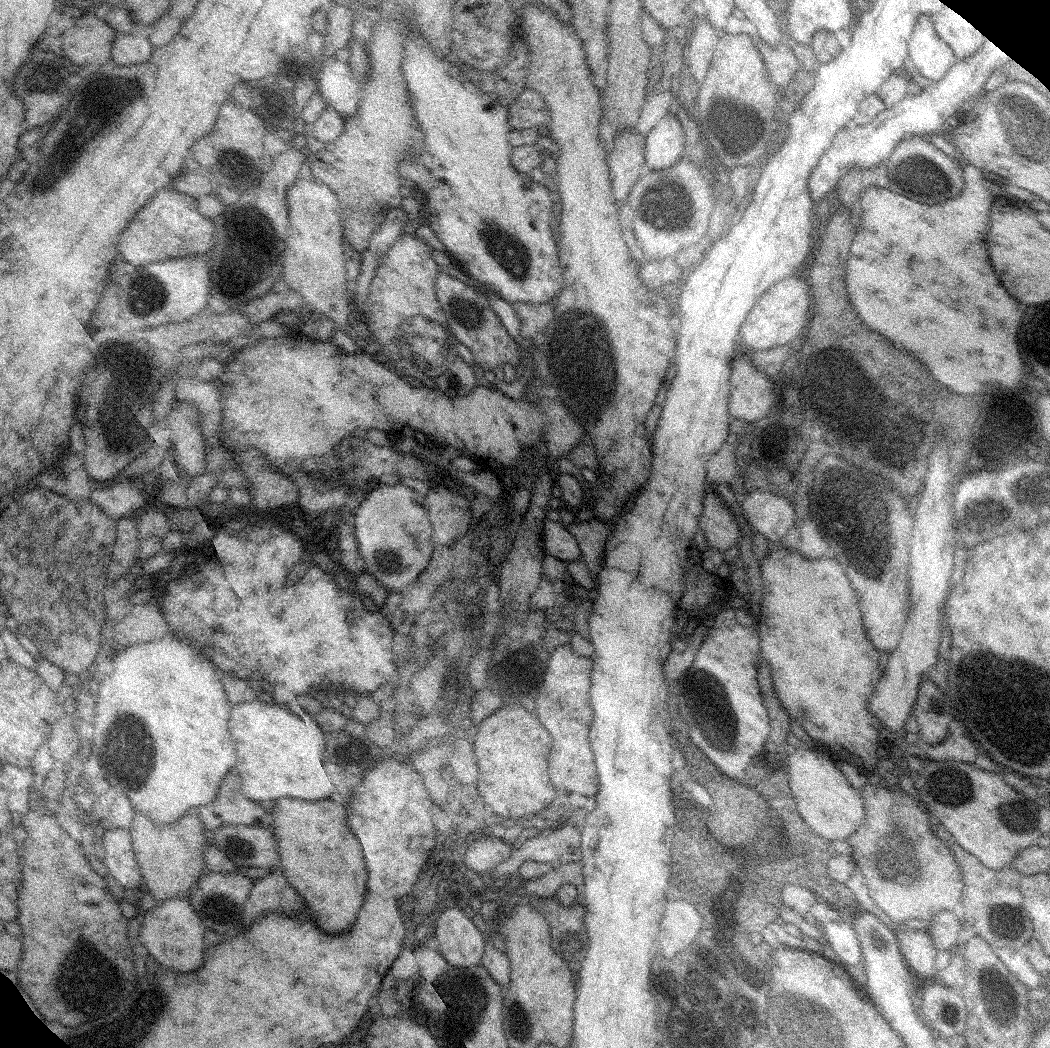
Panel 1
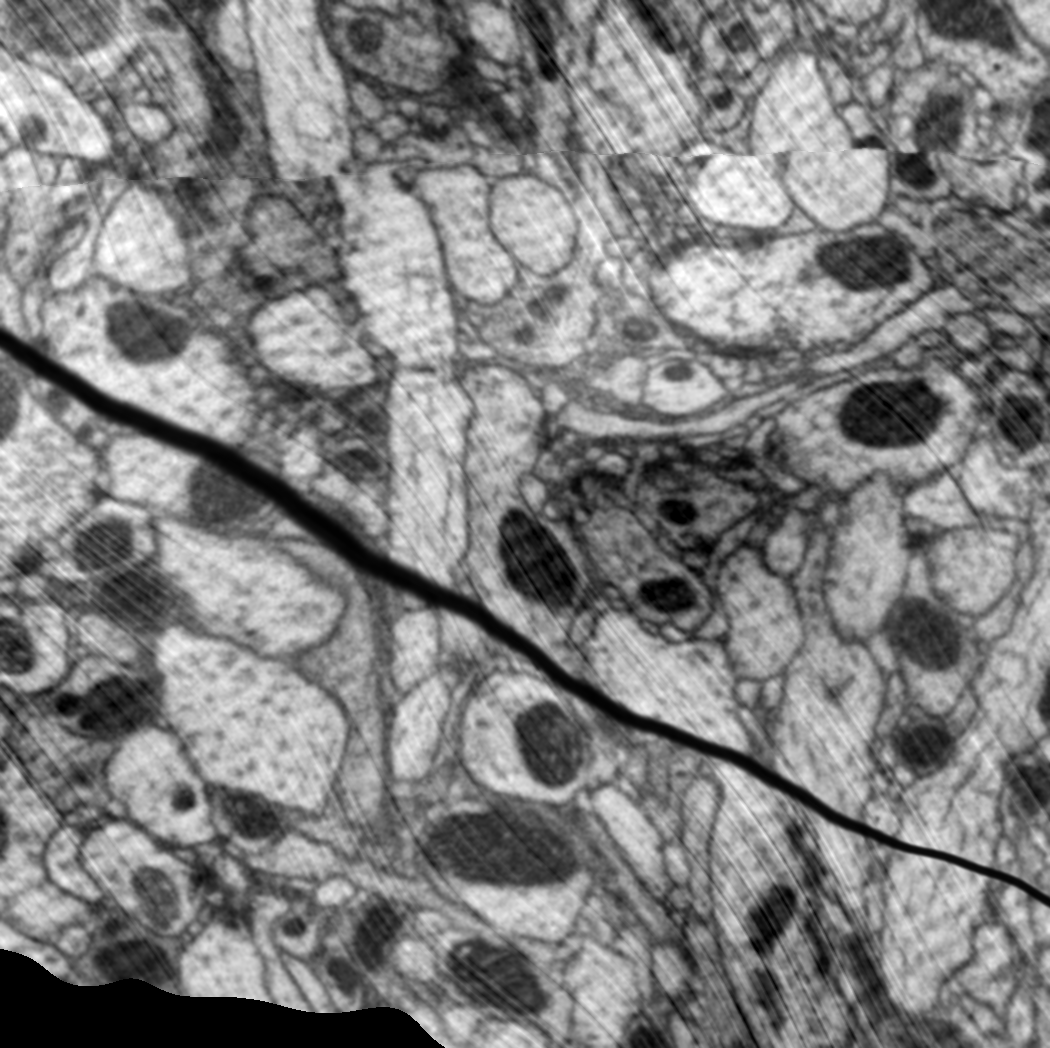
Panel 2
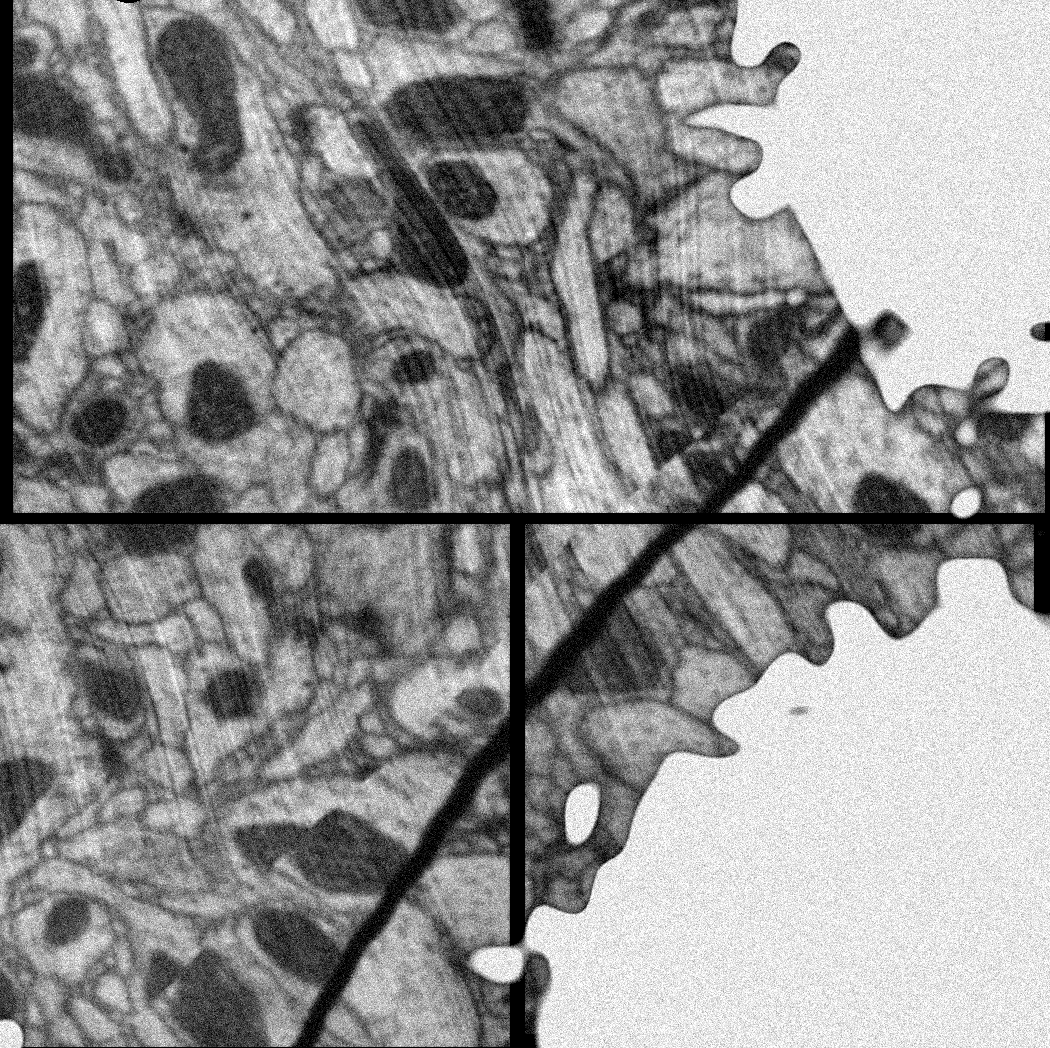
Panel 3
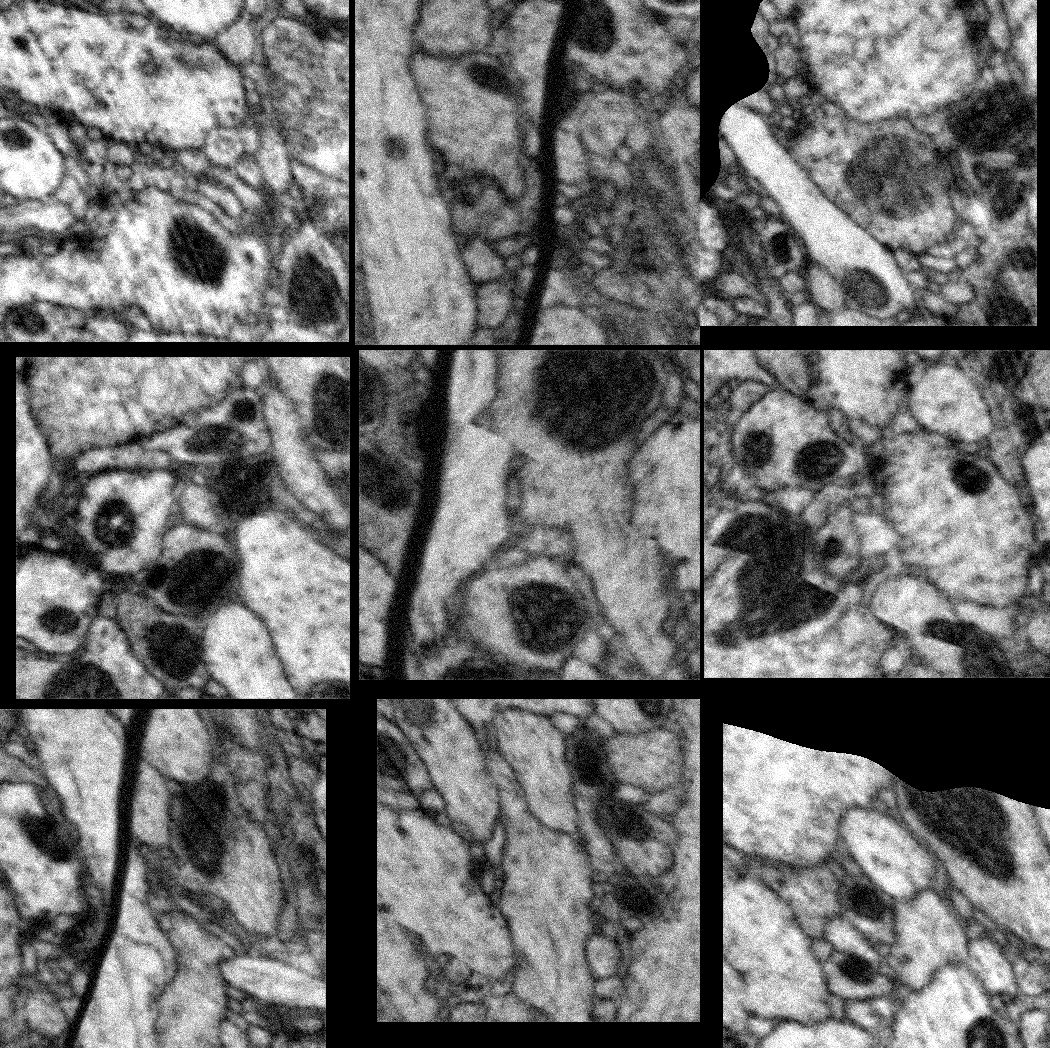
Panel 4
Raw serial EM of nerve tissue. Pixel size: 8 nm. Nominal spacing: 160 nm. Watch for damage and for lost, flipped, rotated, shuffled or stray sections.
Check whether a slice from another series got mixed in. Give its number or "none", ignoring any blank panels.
none

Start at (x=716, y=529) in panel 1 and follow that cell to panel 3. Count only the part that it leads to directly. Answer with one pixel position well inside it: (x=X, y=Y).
(x=650, y=394)

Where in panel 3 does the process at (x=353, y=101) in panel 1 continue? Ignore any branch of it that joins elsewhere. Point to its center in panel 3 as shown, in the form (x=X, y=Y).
(x=105, y=337)

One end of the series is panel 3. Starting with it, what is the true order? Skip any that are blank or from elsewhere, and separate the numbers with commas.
3, 2, 4, 1

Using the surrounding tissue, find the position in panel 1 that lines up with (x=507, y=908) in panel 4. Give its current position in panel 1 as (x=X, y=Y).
(x=426, y=165)

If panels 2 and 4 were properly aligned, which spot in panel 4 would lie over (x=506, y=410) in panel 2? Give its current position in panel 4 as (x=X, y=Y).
(x=203, y=960)

